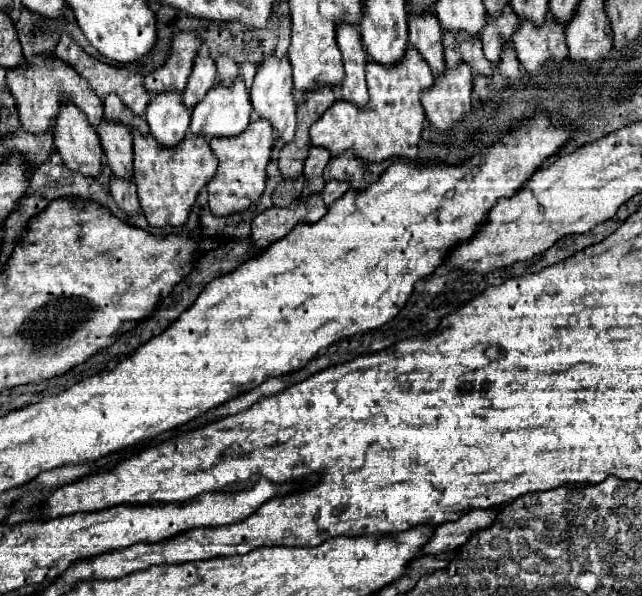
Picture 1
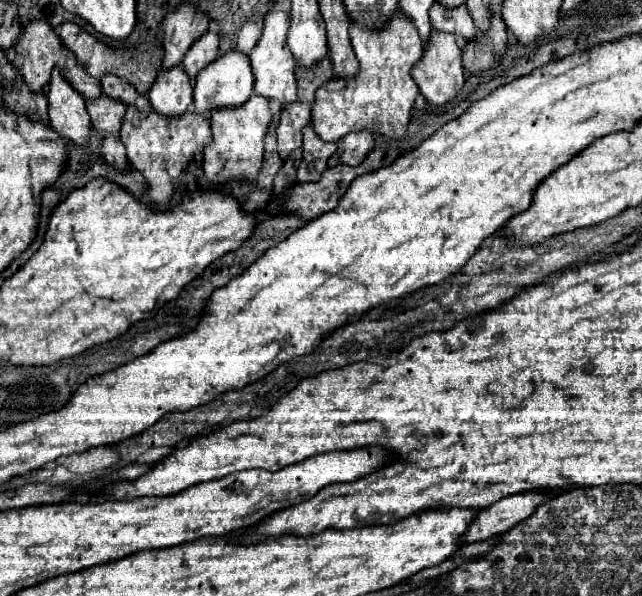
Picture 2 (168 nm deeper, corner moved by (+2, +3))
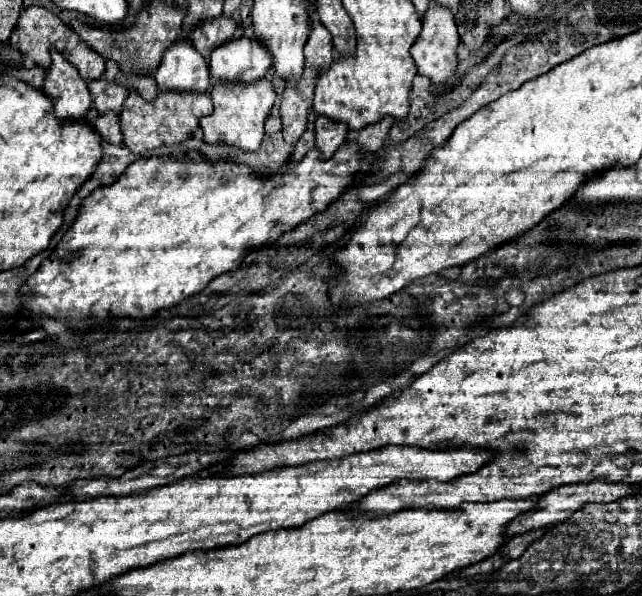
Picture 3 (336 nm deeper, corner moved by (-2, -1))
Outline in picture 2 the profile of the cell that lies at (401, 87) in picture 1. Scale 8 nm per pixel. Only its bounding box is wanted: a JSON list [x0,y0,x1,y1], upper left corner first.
[310,13,424,143]

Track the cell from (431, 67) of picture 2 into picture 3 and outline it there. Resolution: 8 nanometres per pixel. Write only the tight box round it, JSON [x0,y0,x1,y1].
[410,3,460,83]

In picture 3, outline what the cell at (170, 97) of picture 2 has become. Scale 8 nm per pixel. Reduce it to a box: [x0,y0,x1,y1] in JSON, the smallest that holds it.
[154,39,210,91]

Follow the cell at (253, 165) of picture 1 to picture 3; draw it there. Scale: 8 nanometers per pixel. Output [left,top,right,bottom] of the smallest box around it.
[200,77,276,151]

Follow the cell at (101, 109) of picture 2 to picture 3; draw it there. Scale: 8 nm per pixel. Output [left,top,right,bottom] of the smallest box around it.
[88,79,128,113]

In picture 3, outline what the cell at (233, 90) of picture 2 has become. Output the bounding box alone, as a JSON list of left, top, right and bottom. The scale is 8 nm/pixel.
[210,35,272,81]

